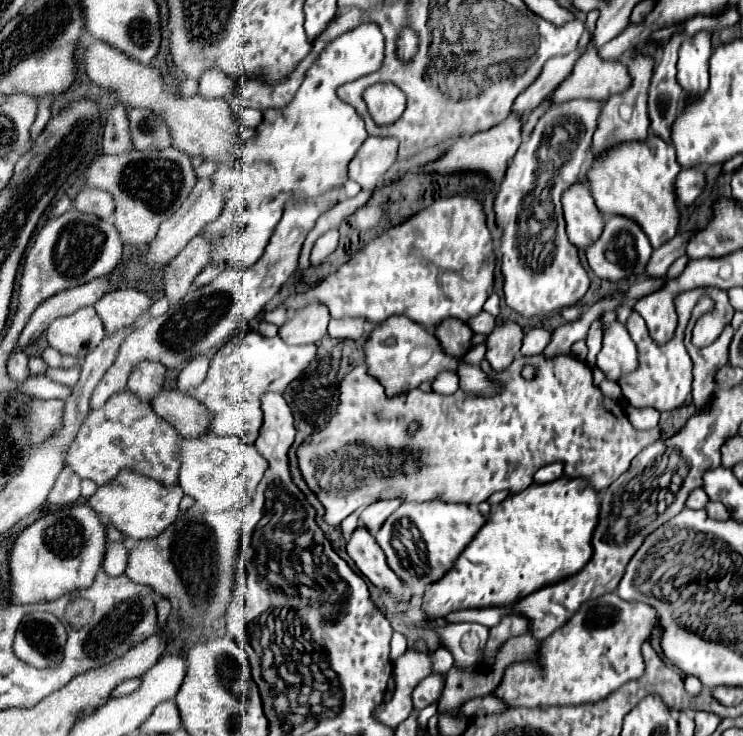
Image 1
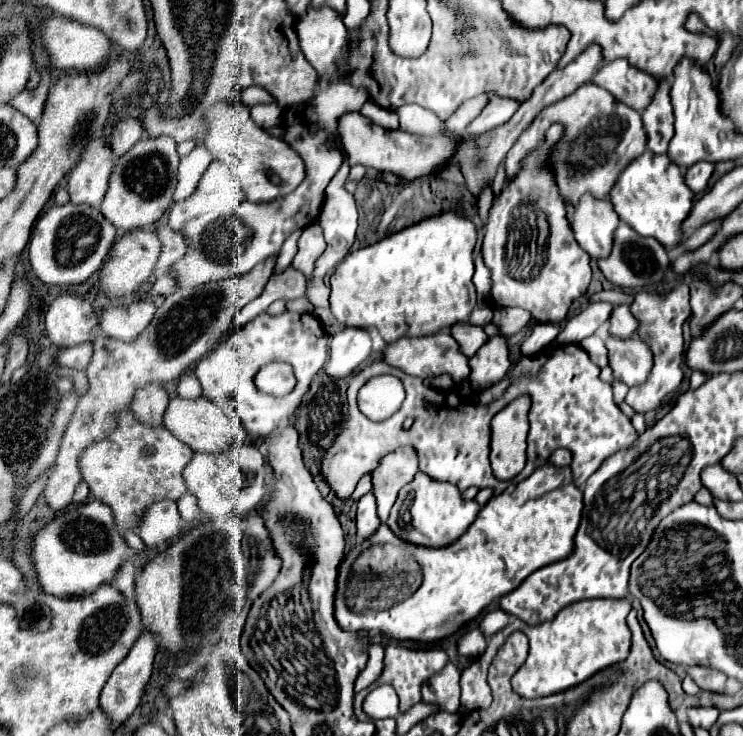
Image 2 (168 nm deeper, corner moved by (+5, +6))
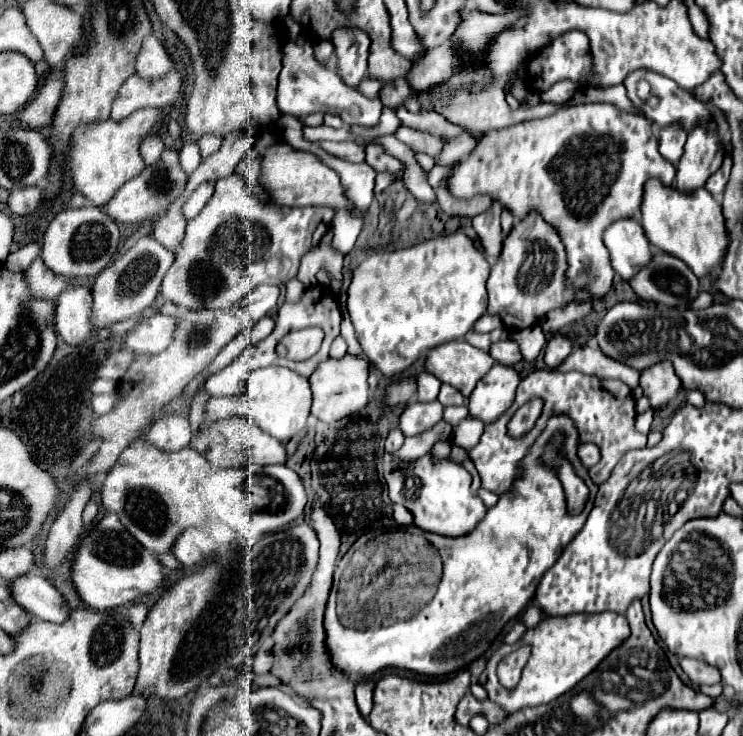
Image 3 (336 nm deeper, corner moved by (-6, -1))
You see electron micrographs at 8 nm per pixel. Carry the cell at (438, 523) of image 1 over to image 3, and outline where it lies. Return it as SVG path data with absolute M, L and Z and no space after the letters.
M383 453L385 481L389 485L389 497L401 503L415 515L415 525L437 535L467 535L483 517L485 505L471 491L471 475L463 465L453 463L449 457L435 459L431 453L411 463L399 463L393 467L393 455Z

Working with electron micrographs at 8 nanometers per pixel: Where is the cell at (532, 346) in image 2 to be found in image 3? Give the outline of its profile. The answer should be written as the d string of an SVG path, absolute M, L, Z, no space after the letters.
M555 335L555 337L547 343L547 347L545 347L545 365L547 365L549 369L559 367L559 365L569 357L571 351L573 351L573 347L571 347L569 339L567 339L567 337L561 337L561 335Z

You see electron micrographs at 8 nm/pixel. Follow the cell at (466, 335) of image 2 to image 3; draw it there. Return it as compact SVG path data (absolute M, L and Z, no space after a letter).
M497 341L493 343L491 347L491 357L495 361L499 361L501 365L517 365L523 357L521 357L521 351L519 351L519 345L515 341Z

